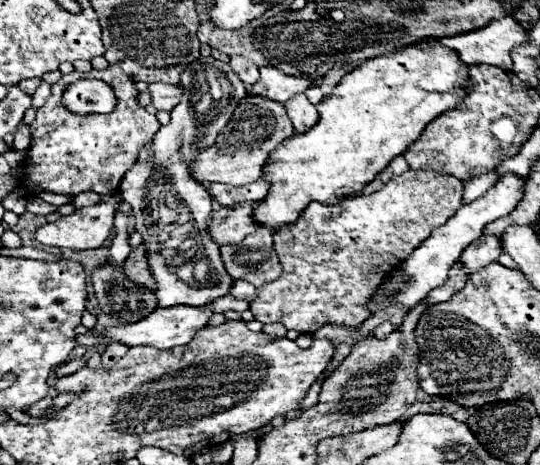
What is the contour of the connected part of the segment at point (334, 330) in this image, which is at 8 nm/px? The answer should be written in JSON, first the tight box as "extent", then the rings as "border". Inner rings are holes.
{"extent":[313,311,405,379],"border":[[[389,311],[389,315],[371,315],[369,319],[365,319],[357,327],[349,327],[349,325],[343,325],[343,327],[341,325],[325,325],[325,327],[317,329],[313,333],[313,337],[317,337],[317,339],[329,339],[329,341],[335,343],[335,355],[333,355],[331,363],[325,367],[325,371],[321,373],[321,379],[327,379],[331,375],[331,371],[339,363],[345,361],[347,353],[351,351],[357,341],[371,337],[377,325],[381,325],[387,319],[387,321],[391,321],[397,327],[403,317],[405,317],[405,311]]]}

